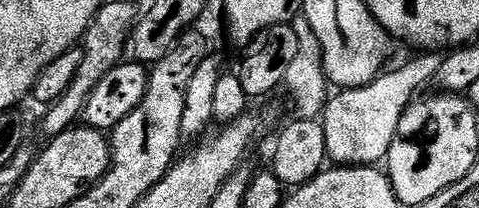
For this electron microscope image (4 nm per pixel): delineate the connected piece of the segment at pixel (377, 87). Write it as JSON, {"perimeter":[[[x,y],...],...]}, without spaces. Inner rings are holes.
{"perimeter":[[[428,50],[419,54],[422,55],[402,68],[381,73],[371,84],[358,89],[341,89],[329,99],[322,121],[331,163],[339,166],[371,166],[387,159],[390,144],[401,131],[399,128],[402,127],[404,113],[415,99],[414,94],[428,82],[431,83],[438,68],[445,63],[445,51]]]}

